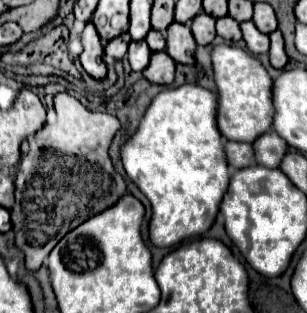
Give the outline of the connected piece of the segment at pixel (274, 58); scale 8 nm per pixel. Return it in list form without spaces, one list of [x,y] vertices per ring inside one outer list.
[[[274,30],[270,34],[270,64],[274,68],[284,68],[286,62],[288,62],[288,56],[284,52],[284,40],[282,40],[280,32]]]

